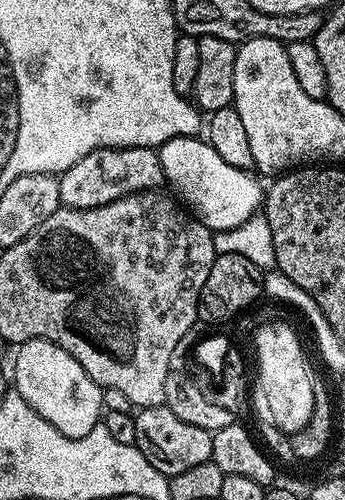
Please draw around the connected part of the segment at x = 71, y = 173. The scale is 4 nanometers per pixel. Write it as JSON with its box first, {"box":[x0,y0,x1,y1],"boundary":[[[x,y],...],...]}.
{"box":[58,147,164,209],"boundary":[[[145,147],[94,149],[89,155],[85,155],[85,159],[73,163],[73,167],[58,174],[58,179],[61,187],[60,206],[69,209],[105,207],[134,193],[158,190],[164,184],[158,152]]]}

